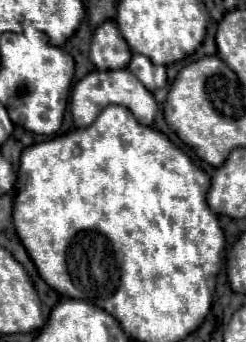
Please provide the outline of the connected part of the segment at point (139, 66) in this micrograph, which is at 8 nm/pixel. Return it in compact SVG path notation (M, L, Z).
M134 54L128 68L130 68L130 72L134 72L134 76L138 76L138 80L142 80L142 84L146 84L146 88L150 88L150 92L167 84L166 67L152 64L142 54Z

